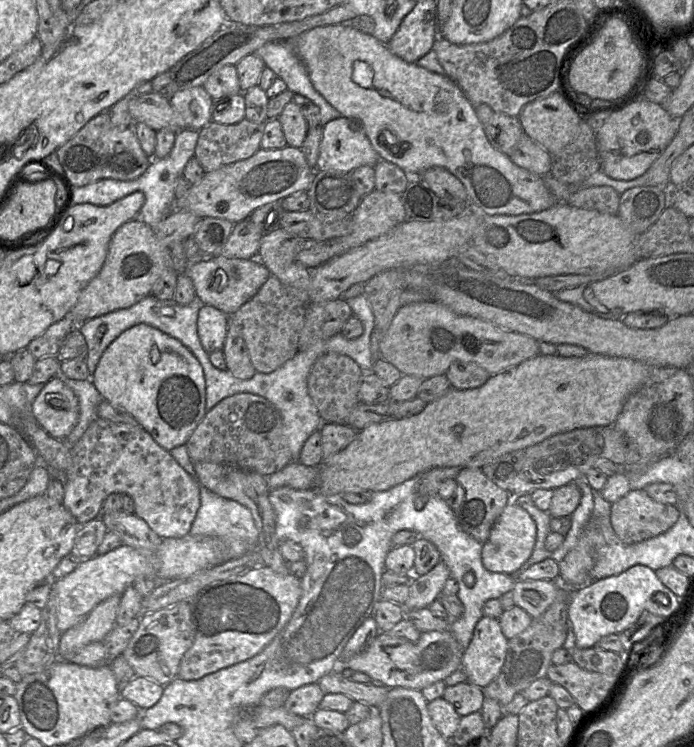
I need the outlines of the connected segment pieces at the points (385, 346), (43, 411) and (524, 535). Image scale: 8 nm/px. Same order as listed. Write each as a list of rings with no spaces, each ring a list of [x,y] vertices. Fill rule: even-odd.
[[[422,301],[401,306],[379,342],[379,357],[395,366],[402,375],[428,379],[444,375],[454,361],[473,362],[495,375],[539,354],[539,342],[524,334],[509,332],[487,321],[454,313],[436,301]]]
[[[55,376],[32,402],[32,413],[51,437],[65,440],[78,422],[79,402],[74,392]]]
[[[510,501],[493,525],[483,544],[481,559],[490,572],[512,575],[531,556],[536,542],[537,527],[531,515],[516,502]]]

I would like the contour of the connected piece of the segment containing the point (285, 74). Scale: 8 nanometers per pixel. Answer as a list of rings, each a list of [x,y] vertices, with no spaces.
[[[274,41],[266,43],[253,54],[259,56],[277,77],[287,85],[294,94],[300,94],[311,100],[319,110],[319,120],[324,126],[341,114],[331,106],[313,87],[307,70],[297,55],[290,41]]]

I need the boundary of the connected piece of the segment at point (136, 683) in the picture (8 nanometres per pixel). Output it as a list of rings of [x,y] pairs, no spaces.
[[[135,676],[121,687],[121,697],[134,703],[141,711],[154,706],[161,699],[164,686],[146,677]]]

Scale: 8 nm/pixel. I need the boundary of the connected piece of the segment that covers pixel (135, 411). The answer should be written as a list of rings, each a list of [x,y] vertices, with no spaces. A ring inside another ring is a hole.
[[[148,324],[122,332],[104,350],[91,381],[104,400],[132,415],[167,451],[186,444],[207,413],[200,362],[178,339]]]

